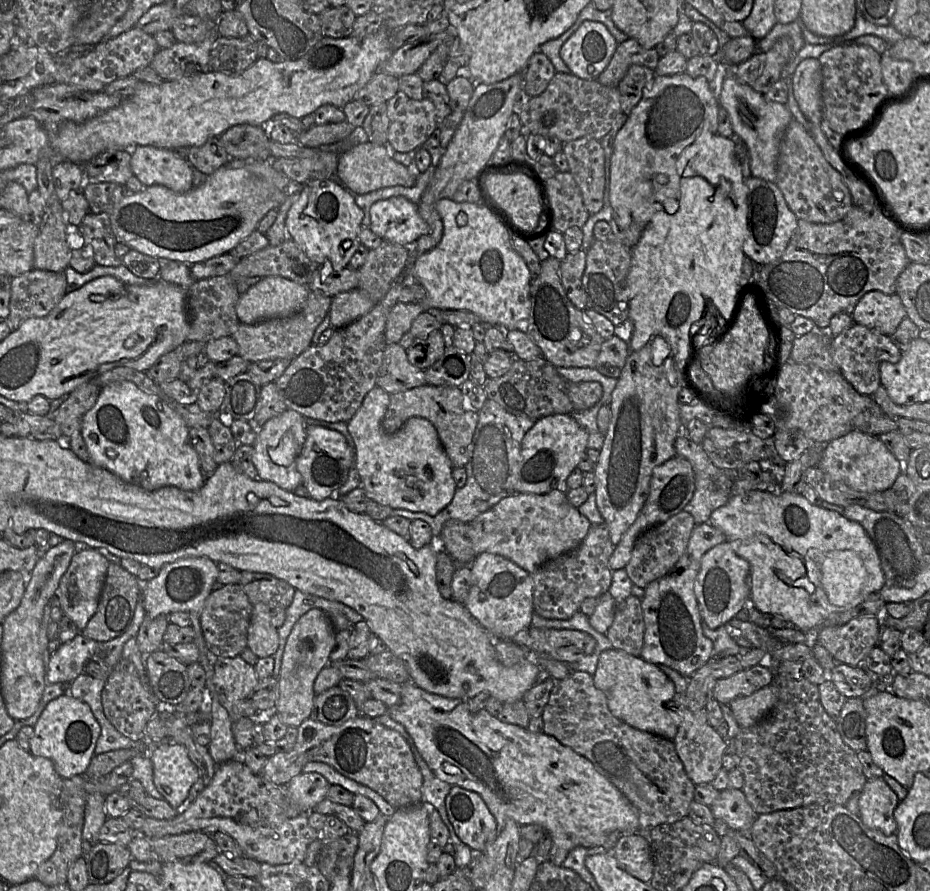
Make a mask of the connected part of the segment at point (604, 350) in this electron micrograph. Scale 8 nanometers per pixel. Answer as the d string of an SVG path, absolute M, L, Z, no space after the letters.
M612 336L602 343L595 369L601 374L618 378L629 354L627 342Z

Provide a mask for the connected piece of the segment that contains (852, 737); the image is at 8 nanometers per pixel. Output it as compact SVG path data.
M847 698L835 720L844 743L856 752L867 750L865 719L863 698Z

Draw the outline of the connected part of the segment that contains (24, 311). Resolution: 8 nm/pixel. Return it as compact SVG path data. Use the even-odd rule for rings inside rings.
M32 268L11 278L9 315L6 321L11 332L29 318L47 315L66 293L63 272Z

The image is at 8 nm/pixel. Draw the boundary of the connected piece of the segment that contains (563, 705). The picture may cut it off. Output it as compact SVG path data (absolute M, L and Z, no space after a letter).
M572 671L566 678L562 680L557 680L555 686L553 687L549 699L543 710L541 719L543 721L543 732L549 737L555 738L561 744L572 749L575 753L583 756L589 760L592 765L605 776L613 785L615 785L621 793L631 802L633 806L639 811L640 822L644 825L644 829L653 827L662 823L672 823L676 822L686 816L688 816L689 805L694 800L694 792L696 784L688 777L683 763L681 762L673 741L667 739L666 737L659 736L657 734L652 734L649 732L644 732L638 730L625 722L619 720L610 712L605 696L603 693L594 686L593 676L586 671Z

